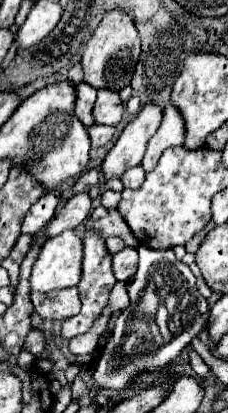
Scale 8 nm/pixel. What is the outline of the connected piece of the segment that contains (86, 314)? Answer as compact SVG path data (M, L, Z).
M87 231L85 237L83 237L83 241L85 241L85 249L83 249L83 251L85 251L85 255L83 255L83 279L81 279L79 285L77 285L77 287L79 287L79 297L81 297L83 307L81 307L79 315L75 315L75 317L63 321L63 331L61 331L61 335L63 335L65 339L73 339L73 337L77 337L77 335L89 331L89 327L93 325L93 321L95 321L95 319L101 315L101 311L105 309L107 299L109 299L109 293L111 293L113 285L117 283L117 279L113 279L111 253L109 253L107 247L105 247L105 239L103 239L97 231Z

